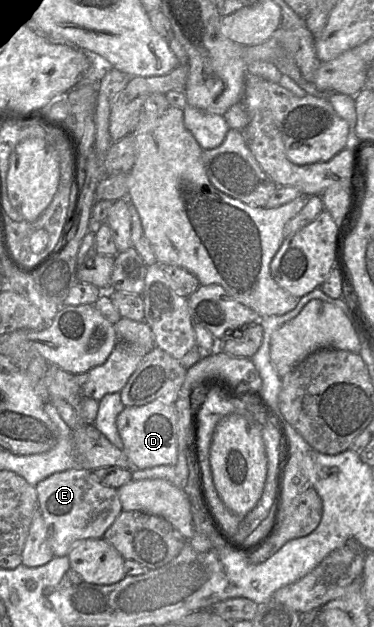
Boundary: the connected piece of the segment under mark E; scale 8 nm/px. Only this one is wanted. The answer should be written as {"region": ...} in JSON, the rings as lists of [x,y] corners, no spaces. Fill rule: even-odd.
{"region":[[[70,469],[54,473],[37,483],[35,489],[38,510],[47,526],[54,557],[67,556],[71,547],[80,540],[103,538],[122,511],[117,489],[97,482],[89,470]]]}

